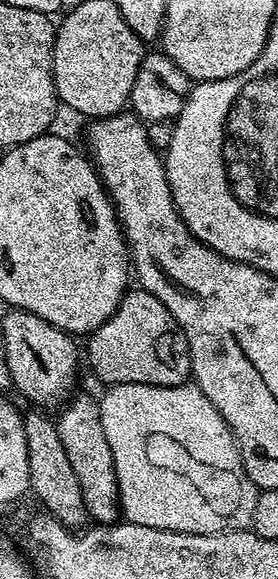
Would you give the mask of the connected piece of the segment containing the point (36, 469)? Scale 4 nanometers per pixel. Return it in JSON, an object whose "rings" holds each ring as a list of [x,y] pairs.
{"rings":[[[25,412],[23,414],[24,430],[26,431],[26,455],[30,463],[28,484],[31,492],[33,494],[36,492],[37,499],[44,504],[41,505],[43,512],[50,514],[54,519],[58,519],[58,523],[62,523],[66,528],[73,531],[83,530],[89,524],[90,518],[86,511],[86,503],[82,500],[82,487],[78,484],[78,475],[74,475],[74,467],[66,455],[66,447],[62,447],[62,439],[58,439],[55,420],[47,412],[32,412],[36,413]]]}

